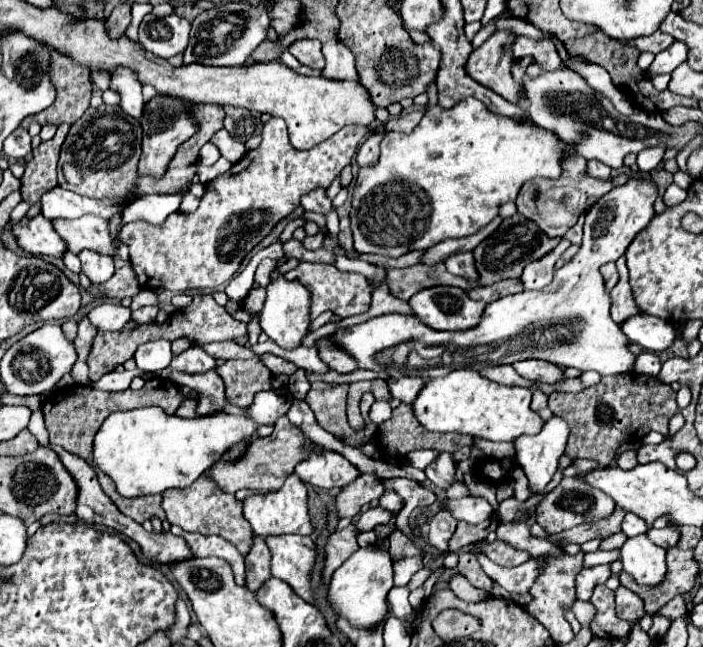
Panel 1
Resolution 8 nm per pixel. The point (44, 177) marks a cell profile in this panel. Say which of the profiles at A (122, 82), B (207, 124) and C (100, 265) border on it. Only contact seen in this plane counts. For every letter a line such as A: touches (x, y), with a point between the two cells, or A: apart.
A: apart
B: touches (59, 153)
C: apart

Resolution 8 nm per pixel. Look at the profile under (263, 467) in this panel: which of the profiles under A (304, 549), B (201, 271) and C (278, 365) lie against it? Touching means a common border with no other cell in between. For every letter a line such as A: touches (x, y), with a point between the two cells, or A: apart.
A: apart
B: apart
C: apart

